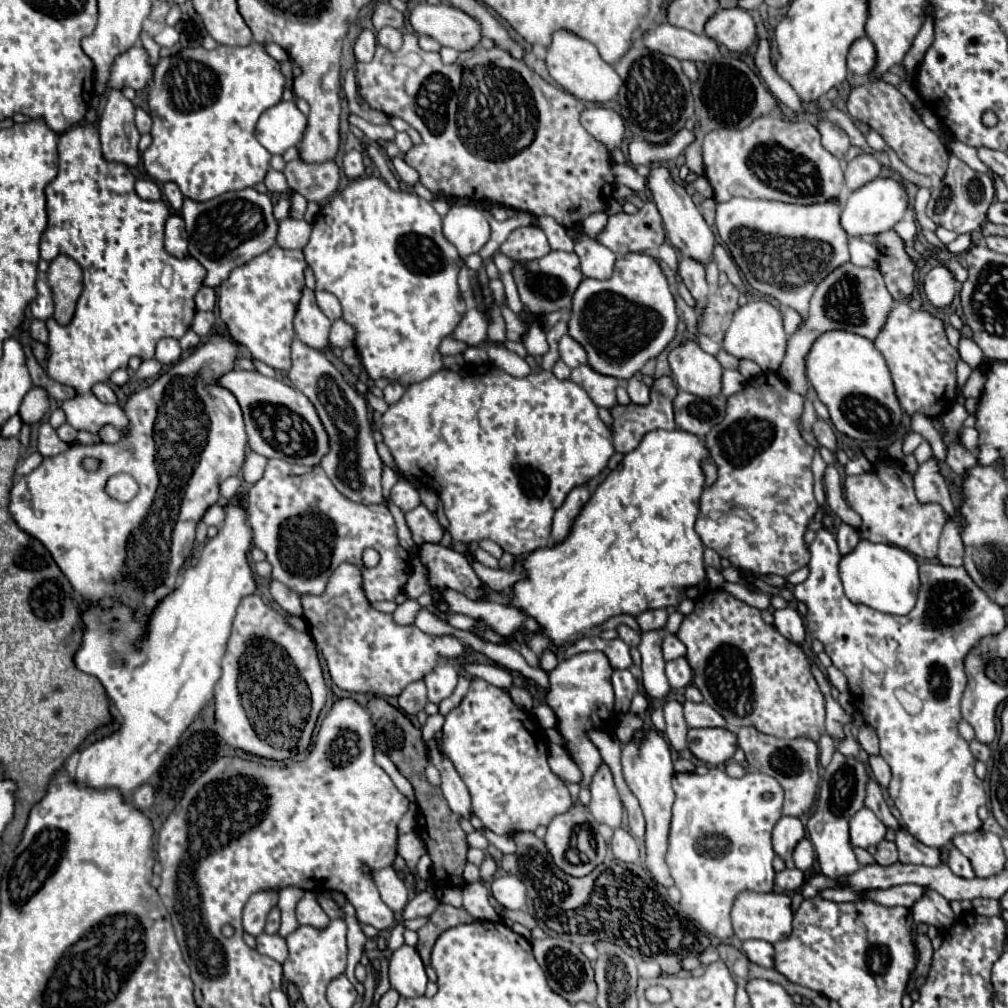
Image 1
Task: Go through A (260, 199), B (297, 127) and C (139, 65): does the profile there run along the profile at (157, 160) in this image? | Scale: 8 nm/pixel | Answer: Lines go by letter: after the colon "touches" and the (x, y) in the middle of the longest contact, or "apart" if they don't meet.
A: touches (218, 195)
B: touches (255, 126)
C: touches (151, 77)

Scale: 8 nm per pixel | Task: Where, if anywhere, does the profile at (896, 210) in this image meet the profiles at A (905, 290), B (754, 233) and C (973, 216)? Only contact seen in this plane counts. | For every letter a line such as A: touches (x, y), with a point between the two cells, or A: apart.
A: touches (883, 232)
B: touches (839, 221)
C: apart

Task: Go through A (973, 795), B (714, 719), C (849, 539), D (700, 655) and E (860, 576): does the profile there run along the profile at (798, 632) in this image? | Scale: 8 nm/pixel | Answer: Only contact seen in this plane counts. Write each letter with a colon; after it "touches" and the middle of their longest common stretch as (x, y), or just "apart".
A: touches (804, 624)
B: apart
C: apart
D: touches (786, 637)
E: apart

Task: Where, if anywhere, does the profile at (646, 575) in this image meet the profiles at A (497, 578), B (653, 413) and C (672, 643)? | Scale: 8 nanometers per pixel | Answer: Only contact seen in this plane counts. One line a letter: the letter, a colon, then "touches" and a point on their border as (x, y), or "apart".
A: touches (521, 578)
B: touches (649, 432)
C: apart

